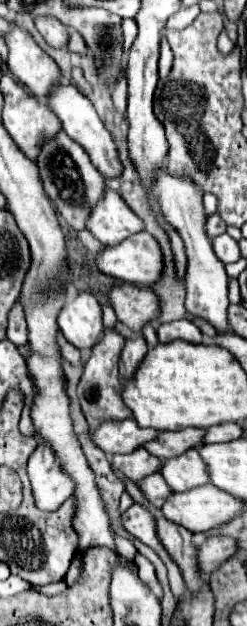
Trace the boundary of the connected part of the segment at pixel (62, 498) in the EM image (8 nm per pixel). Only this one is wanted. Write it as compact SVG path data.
M40 442L28 460L28 478L32 484L34 504L42 512L58 510L74 490L74 482L62 474L54 452L46 442Z

